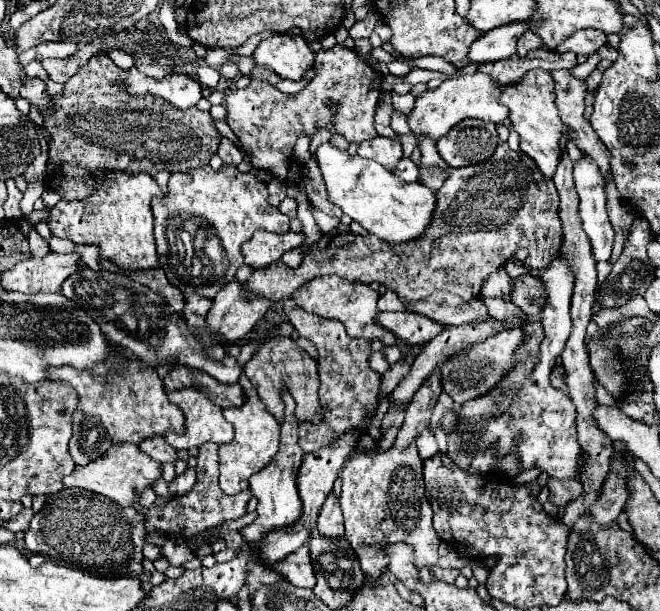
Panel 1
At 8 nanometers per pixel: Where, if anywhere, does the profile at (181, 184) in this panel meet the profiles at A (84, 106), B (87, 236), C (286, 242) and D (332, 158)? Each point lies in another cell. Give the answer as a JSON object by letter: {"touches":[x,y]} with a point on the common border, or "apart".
{"A":{"touches":[189,169]},"B":{"touches":[153,225]},"C":{"touches":[252,236]},"D":"apart"}

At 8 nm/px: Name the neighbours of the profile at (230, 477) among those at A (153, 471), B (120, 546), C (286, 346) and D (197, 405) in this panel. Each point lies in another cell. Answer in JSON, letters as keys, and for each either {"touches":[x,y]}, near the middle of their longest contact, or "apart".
{"A":"apart","B":"apart","C":{"touches":[260,397]},"D":{"touches":[230,424]}}

